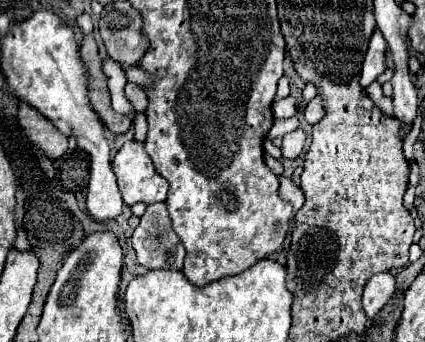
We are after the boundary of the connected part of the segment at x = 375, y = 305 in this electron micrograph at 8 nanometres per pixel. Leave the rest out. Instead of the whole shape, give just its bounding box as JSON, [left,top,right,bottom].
[363,272,395,318]

